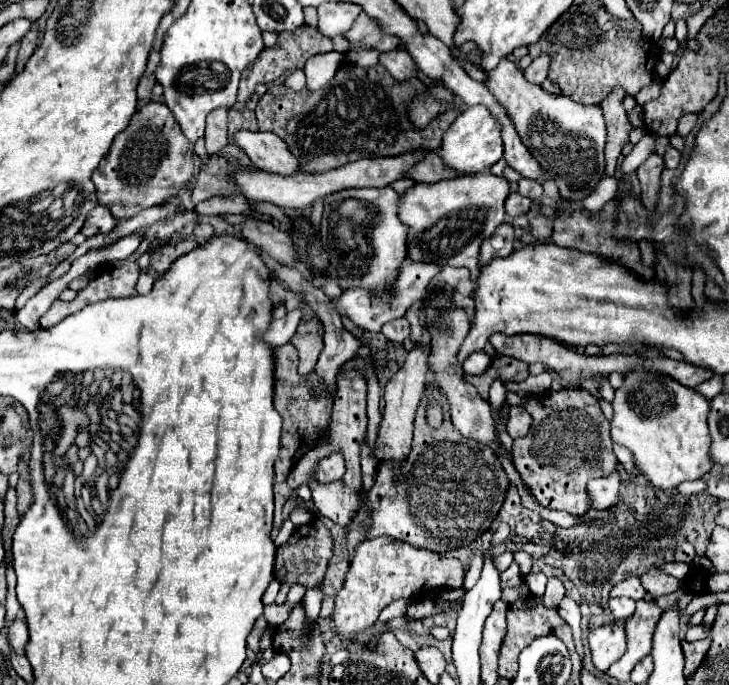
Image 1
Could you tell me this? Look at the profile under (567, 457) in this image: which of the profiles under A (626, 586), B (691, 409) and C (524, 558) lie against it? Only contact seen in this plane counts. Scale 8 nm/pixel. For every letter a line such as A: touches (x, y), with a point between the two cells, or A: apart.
A: apart
B: touches (609, 433)
C: apart

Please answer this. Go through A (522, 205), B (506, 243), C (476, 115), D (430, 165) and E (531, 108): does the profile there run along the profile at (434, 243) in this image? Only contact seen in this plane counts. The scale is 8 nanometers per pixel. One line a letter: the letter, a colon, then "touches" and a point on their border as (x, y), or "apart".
A: touches (504, 202)
B: touches (482, 241)
C: touches (473, 173)
D: touches (438, 181)
E: apart

